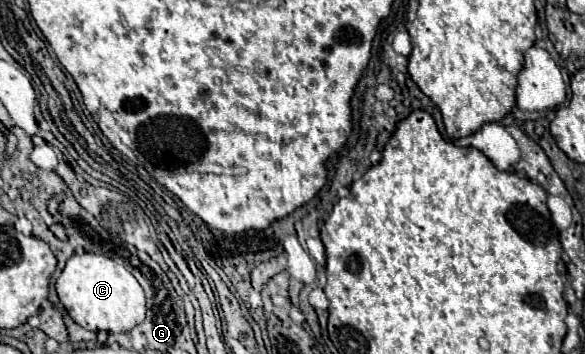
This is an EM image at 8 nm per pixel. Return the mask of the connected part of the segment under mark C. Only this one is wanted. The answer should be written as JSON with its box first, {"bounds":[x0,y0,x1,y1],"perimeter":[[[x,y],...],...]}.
{"bounds":[55,254,145,332],"perimeter":[[[75,254],[55,282],[67,314],[85,330],[127,332],[145,320],[145,294],[131,272],[99,254]]]}

